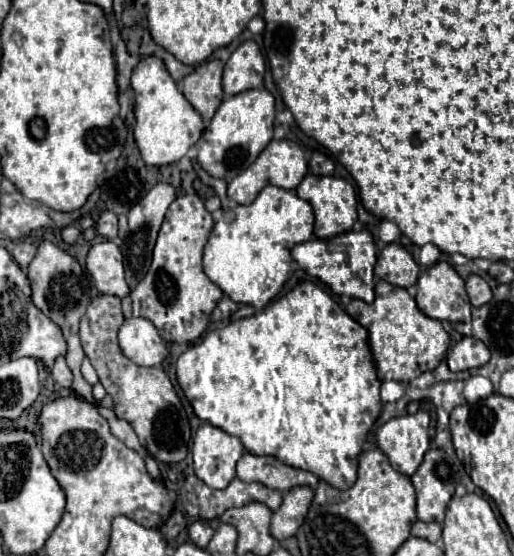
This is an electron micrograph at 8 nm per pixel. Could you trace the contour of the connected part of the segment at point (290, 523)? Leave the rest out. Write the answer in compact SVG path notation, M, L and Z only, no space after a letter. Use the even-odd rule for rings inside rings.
M294 487L284 493L284 501L278 511L272 515L270 533L274 539L286 539L292 537L298 527L304 523L304 517L308 513L308 507L312 503L314 491L310 487Z

